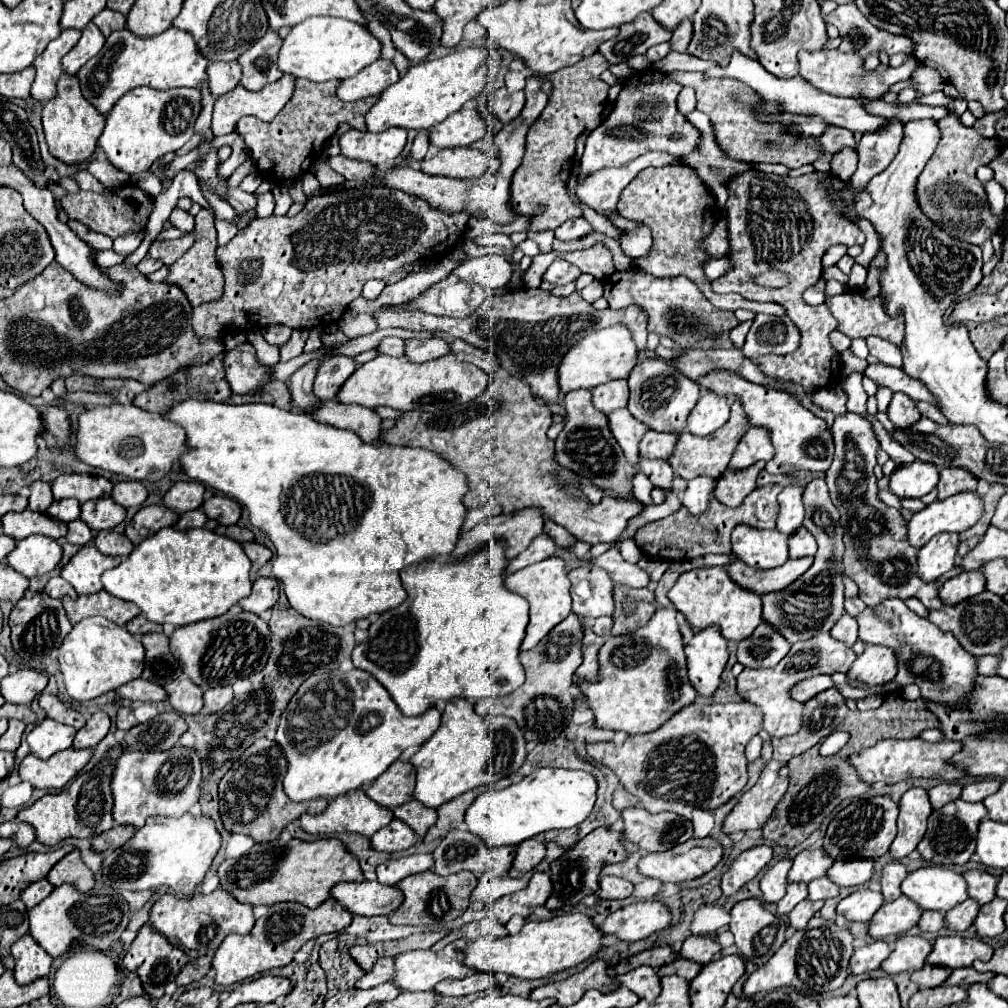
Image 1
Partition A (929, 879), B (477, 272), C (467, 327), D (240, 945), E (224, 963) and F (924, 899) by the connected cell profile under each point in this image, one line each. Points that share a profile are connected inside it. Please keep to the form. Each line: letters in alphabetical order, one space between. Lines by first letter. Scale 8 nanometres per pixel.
A F
B
C
D E

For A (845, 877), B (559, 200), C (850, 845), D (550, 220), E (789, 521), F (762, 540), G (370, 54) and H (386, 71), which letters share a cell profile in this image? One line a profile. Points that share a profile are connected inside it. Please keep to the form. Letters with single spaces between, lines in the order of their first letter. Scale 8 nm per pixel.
A
B D
C
E
F
G
H

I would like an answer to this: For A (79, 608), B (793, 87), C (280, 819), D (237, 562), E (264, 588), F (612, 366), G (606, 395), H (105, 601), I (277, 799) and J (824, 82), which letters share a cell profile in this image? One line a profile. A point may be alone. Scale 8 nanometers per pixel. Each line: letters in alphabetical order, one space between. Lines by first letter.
A H
B
C I
D
E
F
G
J

